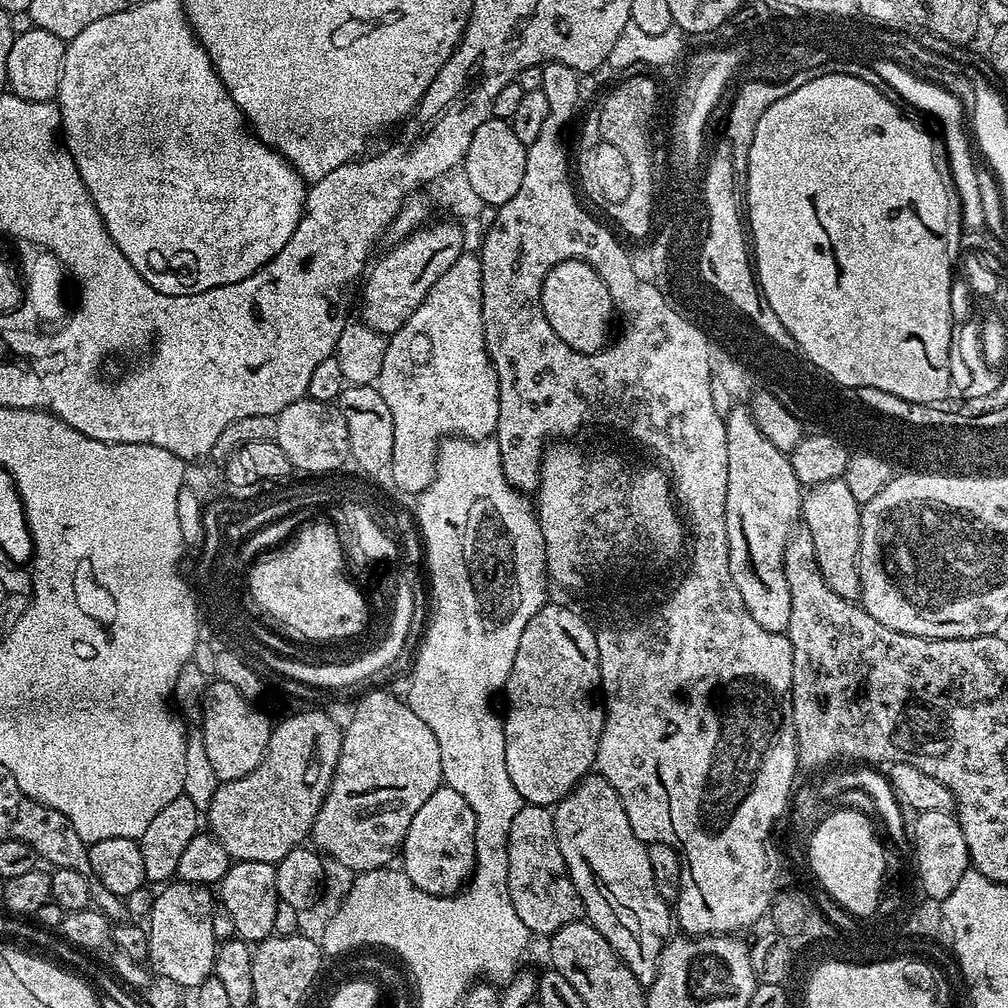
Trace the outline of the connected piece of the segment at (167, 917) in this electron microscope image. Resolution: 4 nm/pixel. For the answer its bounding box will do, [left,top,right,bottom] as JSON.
[146,882,218,990]

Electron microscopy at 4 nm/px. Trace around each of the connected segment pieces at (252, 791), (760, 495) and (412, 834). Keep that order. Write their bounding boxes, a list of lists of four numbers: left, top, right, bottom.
[[206,712,341,865],[725,407,802,633],[402,786,476,896]]

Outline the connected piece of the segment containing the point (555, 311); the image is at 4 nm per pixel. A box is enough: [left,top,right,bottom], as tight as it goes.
[540,260,614,352]

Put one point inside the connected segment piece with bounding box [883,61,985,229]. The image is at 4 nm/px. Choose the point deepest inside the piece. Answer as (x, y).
(926, 97)

